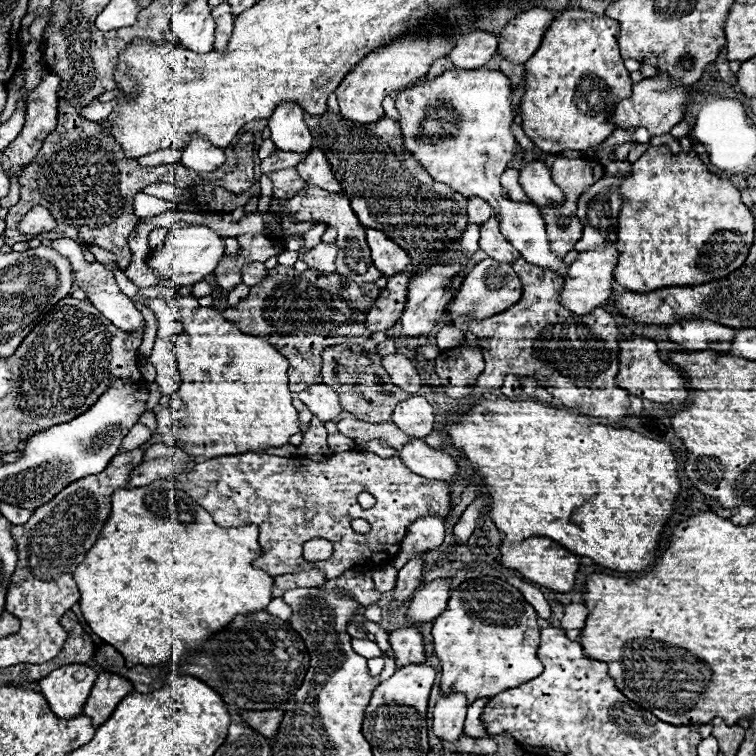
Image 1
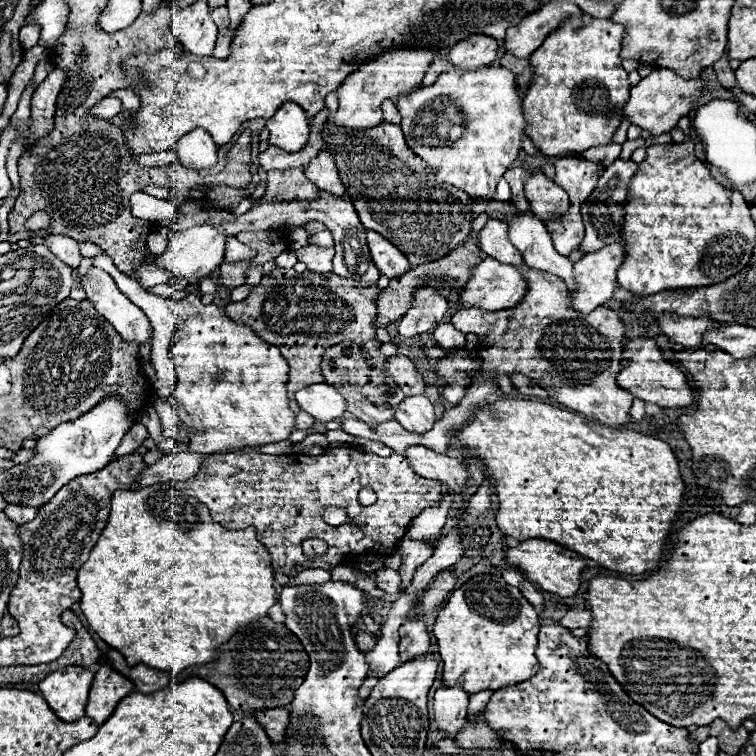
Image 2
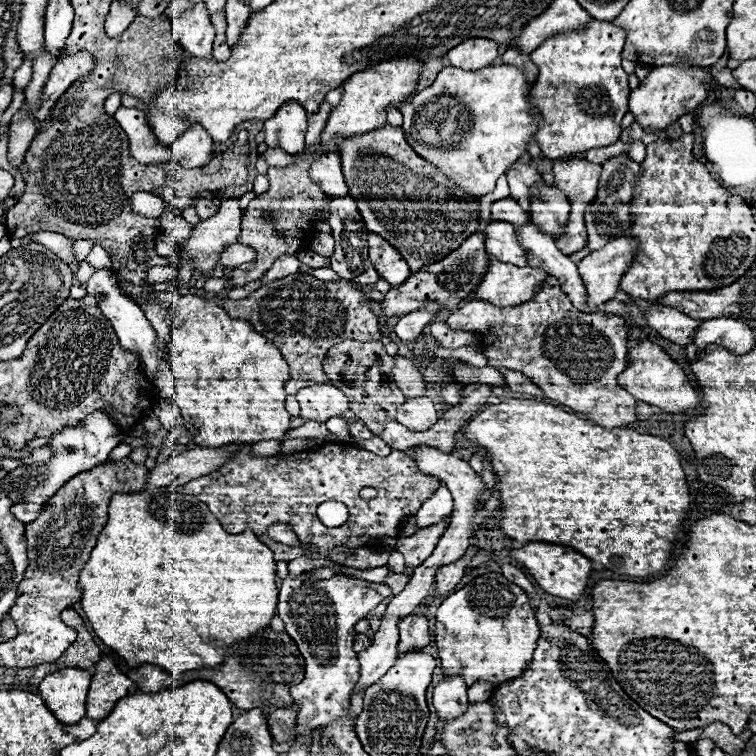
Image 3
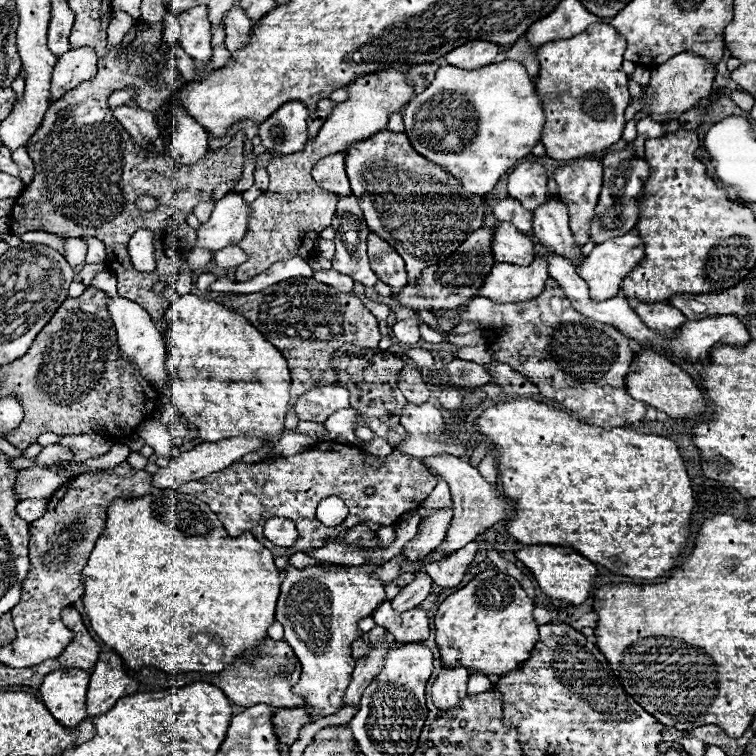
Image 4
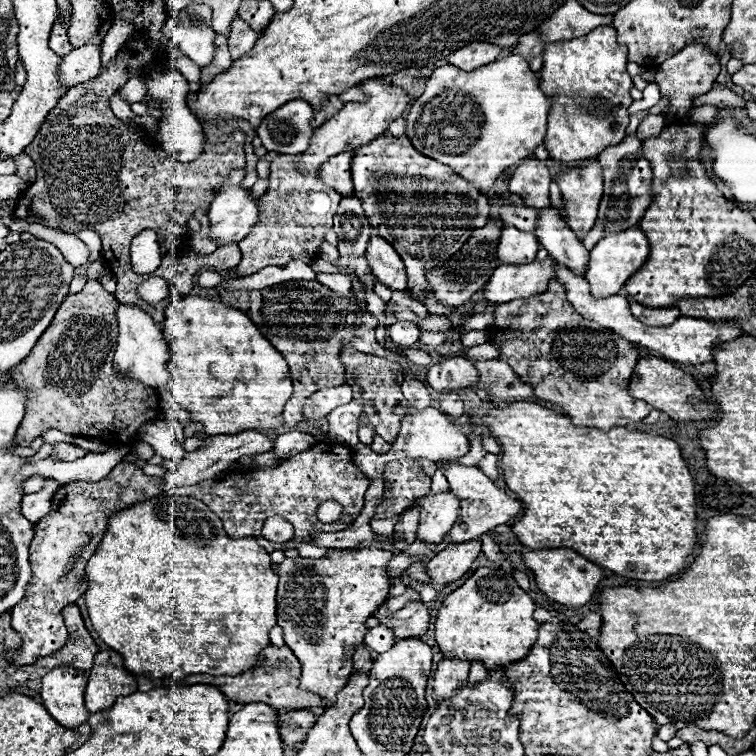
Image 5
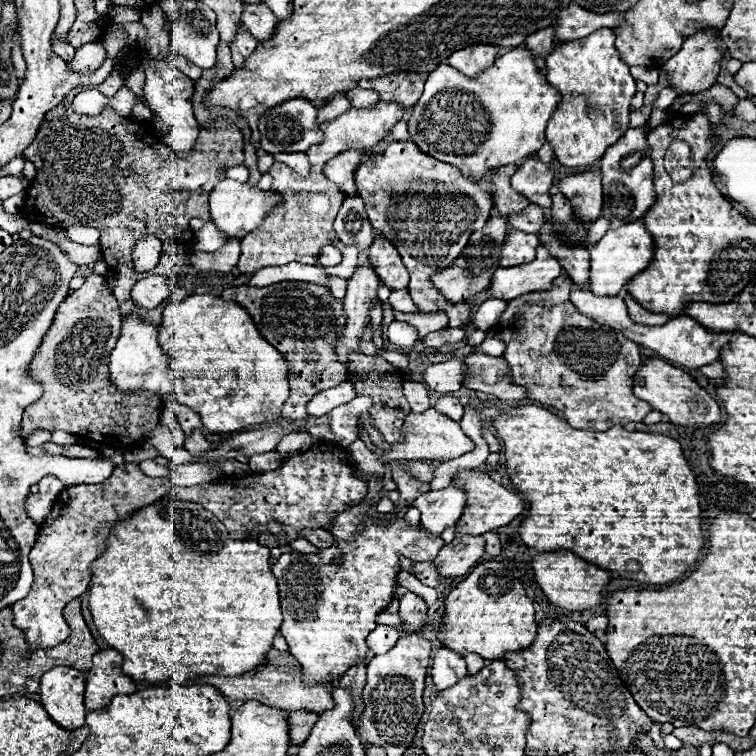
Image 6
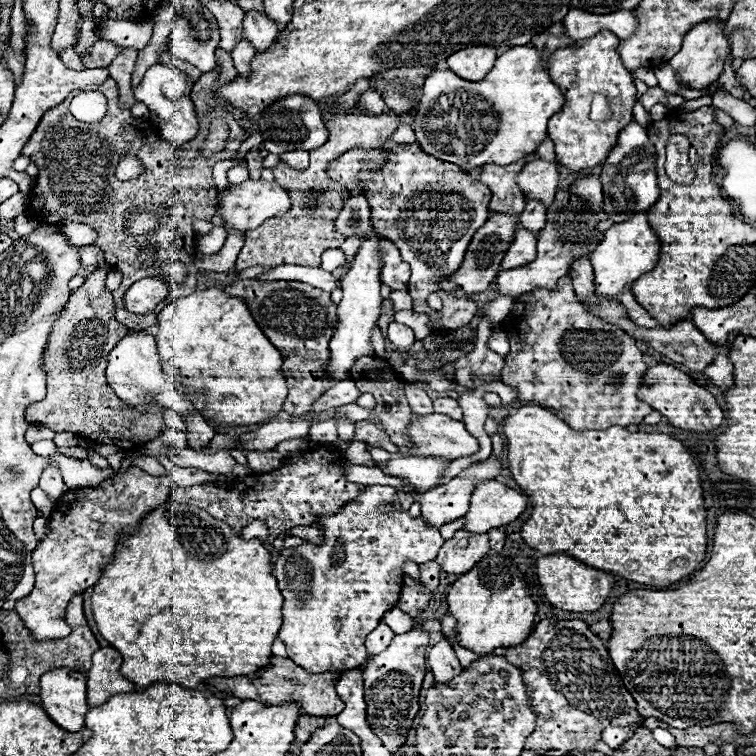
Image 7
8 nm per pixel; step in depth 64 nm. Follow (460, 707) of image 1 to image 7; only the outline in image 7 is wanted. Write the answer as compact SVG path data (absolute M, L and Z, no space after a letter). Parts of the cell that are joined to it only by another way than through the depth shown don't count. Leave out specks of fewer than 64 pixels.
M442 638L440 642L436 642L430 648L428 662L430 662L430 668L432 668L432 674L434 674L436 682L450 680L462 668L456 654L454 654L454 650L452 650L452 646L450 646L450 642L446 638Z

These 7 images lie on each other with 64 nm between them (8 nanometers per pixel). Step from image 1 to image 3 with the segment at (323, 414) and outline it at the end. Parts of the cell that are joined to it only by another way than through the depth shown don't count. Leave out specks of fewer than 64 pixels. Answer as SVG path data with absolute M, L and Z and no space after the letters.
M314 384L302 388L296 394L296 400L300 404L300 418L314 422L326 422L328 418L342 416L348 410L346 394L334 384Z

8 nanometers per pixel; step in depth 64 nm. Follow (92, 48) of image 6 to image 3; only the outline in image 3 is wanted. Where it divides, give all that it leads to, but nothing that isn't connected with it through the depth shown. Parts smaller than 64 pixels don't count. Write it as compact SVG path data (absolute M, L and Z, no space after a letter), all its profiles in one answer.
M78 50L74 54L66 54L66 56L60 56L56 66L52 68L50 72L50 78L48 78L48 84L44 88L44 96L42 96L42 108L36 116L36 120L42 124L52 106L58 102L58 98L80 78L80 76L86 76L94 70L94 56L86 50Z

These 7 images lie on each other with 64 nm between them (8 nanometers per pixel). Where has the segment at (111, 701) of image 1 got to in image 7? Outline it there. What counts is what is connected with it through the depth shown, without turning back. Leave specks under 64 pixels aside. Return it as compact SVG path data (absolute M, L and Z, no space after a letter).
M100 648L92 656L92 668L88 670L88 704L92 708L102 706L114 694L134 692L136 686L120 674L122 654L114 648Z

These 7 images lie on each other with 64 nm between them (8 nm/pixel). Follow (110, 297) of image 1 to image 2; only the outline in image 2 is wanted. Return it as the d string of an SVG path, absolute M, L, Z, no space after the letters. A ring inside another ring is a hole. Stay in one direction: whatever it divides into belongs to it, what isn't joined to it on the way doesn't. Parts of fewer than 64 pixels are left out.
M60 234L60 236L46 236L46 238L42 238L46 248L50 248L50 238L58 238L56 244L54 244L54 254L56 254L60 260L64 260L68 266L78 268L80 260L82 260L80 250L78 250L78 242L72 240L72 238L68 238L68 236L62 236L62 234ZM90 268L80 282L88 300L94 302L96 310L114 326L124 342L136 342L142 346L152 340L152 326L148 318L116 288L116 282L108 272Z

